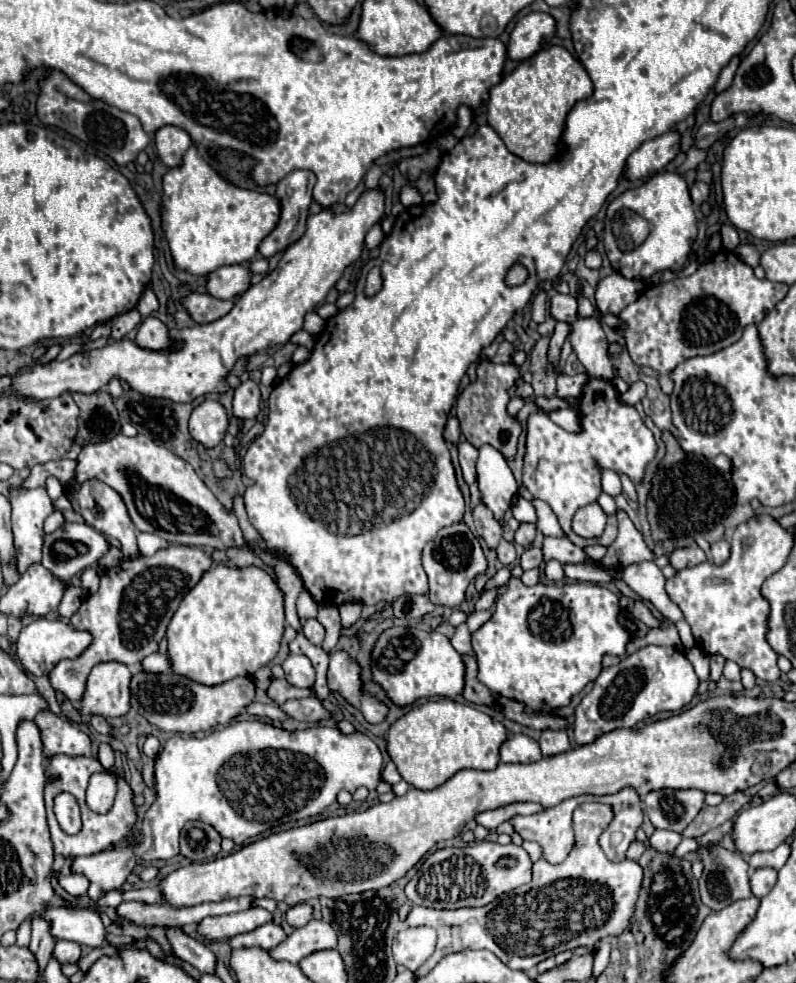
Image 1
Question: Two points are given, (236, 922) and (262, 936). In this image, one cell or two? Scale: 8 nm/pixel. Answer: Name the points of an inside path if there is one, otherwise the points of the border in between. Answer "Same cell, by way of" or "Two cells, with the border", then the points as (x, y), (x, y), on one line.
Two cells, with the border (229, 941), (237, 935), (250, 933), (257, 929), (257, 927), (273, 922)

